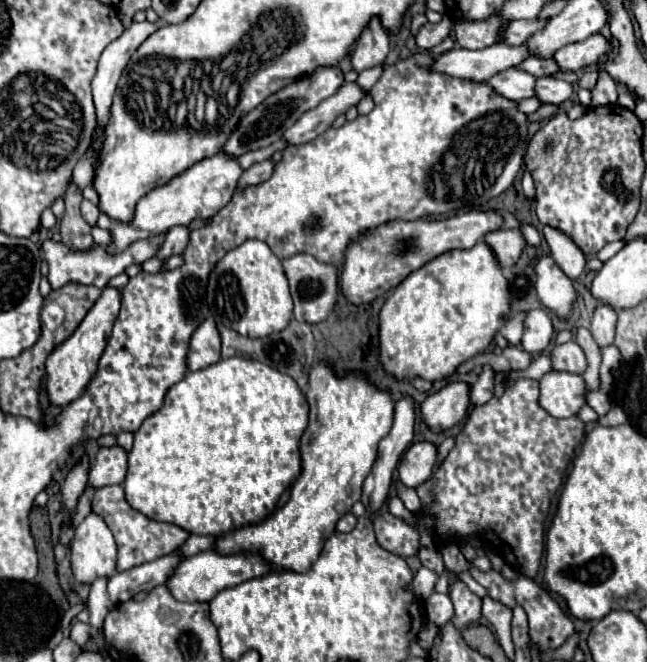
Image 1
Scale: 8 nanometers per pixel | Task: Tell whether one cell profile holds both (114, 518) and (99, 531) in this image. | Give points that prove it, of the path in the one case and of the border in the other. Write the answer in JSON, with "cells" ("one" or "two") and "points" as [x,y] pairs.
{"cells":"two","points":[[92,511],[103,518],[105,524],[109,526],[109,530],[111,530],[115,537],[118,548],[116,565],[118,571]]}

